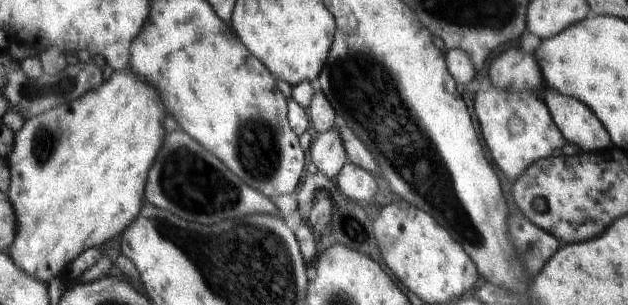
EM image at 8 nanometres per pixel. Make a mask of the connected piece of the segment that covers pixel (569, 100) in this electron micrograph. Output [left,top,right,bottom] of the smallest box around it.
[543,89,612,152]

